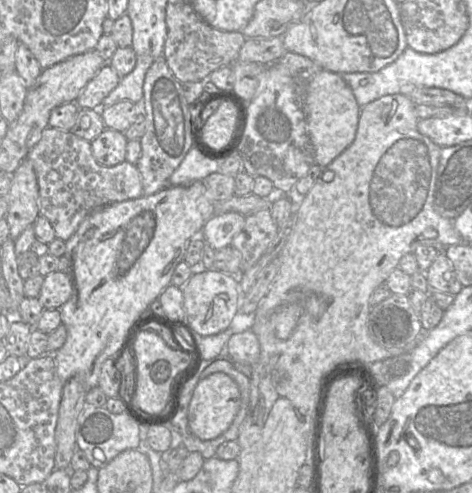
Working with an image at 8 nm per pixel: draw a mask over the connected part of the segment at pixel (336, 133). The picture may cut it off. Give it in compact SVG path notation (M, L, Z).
M320 70L307 81L304 107L315 164L326 167L355 139L361 107L341 76L328 70Z

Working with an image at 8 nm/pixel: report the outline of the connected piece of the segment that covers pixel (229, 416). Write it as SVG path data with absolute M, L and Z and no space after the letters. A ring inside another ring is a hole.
M213 373L200 380L194 389L188 408L189 428L199 439L213 440L230 427L239 408L240 391L236 382L225 373Z

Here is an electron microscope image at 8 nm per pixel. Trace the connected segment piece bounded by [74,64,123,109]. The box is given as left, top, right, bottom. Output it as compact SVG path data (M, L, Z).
M105 64L74 103L79 109L100 109L103 100L117 87L122 77L109 64Z

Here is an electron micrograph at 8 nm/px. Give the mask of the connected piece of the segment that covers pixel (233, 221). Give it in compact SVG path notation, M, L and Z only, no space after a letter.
M236 212L213 215L202 228L201 238L214 250L219 250L231 245L244 224L245 216Z

